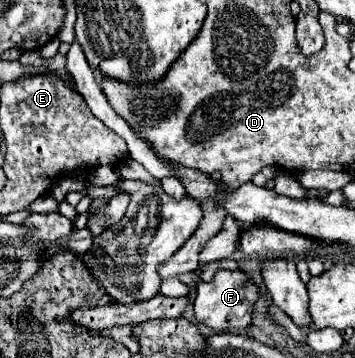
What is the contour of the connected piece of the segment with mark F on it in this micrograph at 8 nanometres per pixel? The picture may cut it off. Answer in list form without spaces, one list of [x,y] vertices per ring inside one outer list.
[[[218,269],[210,283],[204,283],[204,281],[198,283],[198,297],[194,301],[194,313],[196,313],[196,319],[204,323],[206,327],[212,327],[214,331],[230,333],[230,331],[238,331],[250,325],[254,305],[260,297],[262,297],[260,287],[254,285],[244,271]]]

